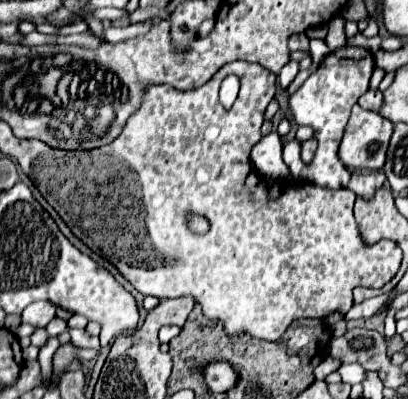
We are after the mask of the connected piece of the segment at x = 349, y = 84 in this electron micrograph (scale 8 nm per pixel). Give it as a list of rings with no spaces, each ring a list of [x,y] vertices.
[[[343,46],[323,58],[319,68],[303,82],[303,86],[289,96],[289,110],[297,126],[311,126],[315,130],[315,138],[319,148],[309,164],[305,164],[299,156],[299,142],[293,140],[283,146],[283,162],[289,166],[293,180],[297,182],[319,182],[325,188],[345,188],[351,174],[339,162],[337,148],[349,120],[349,112],[361,94],[369,90],[369,80],[375,70],[373,52],[363,46]]]

